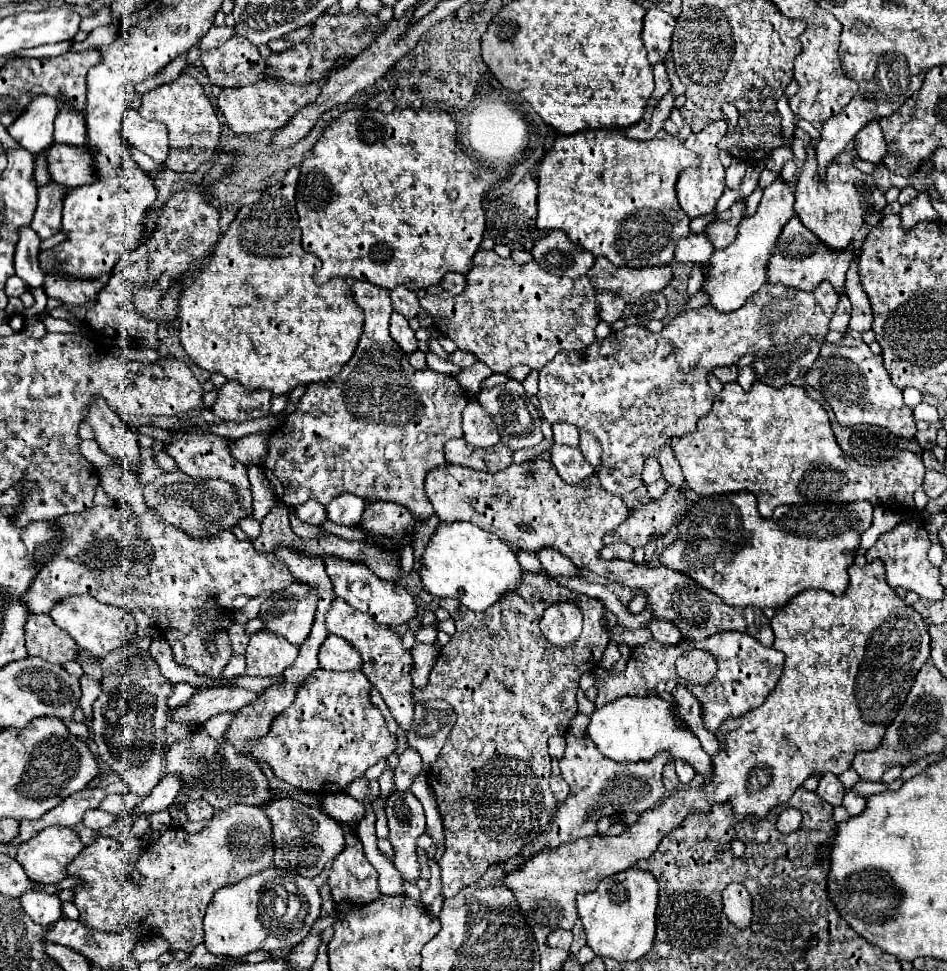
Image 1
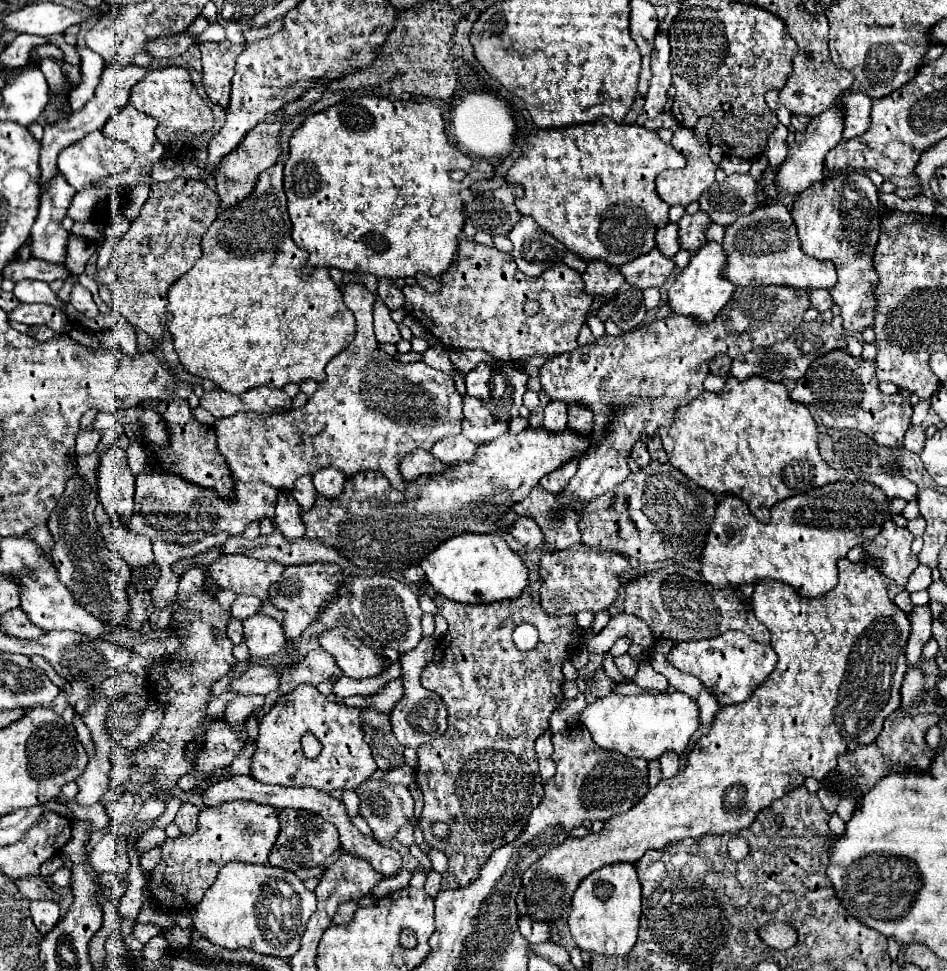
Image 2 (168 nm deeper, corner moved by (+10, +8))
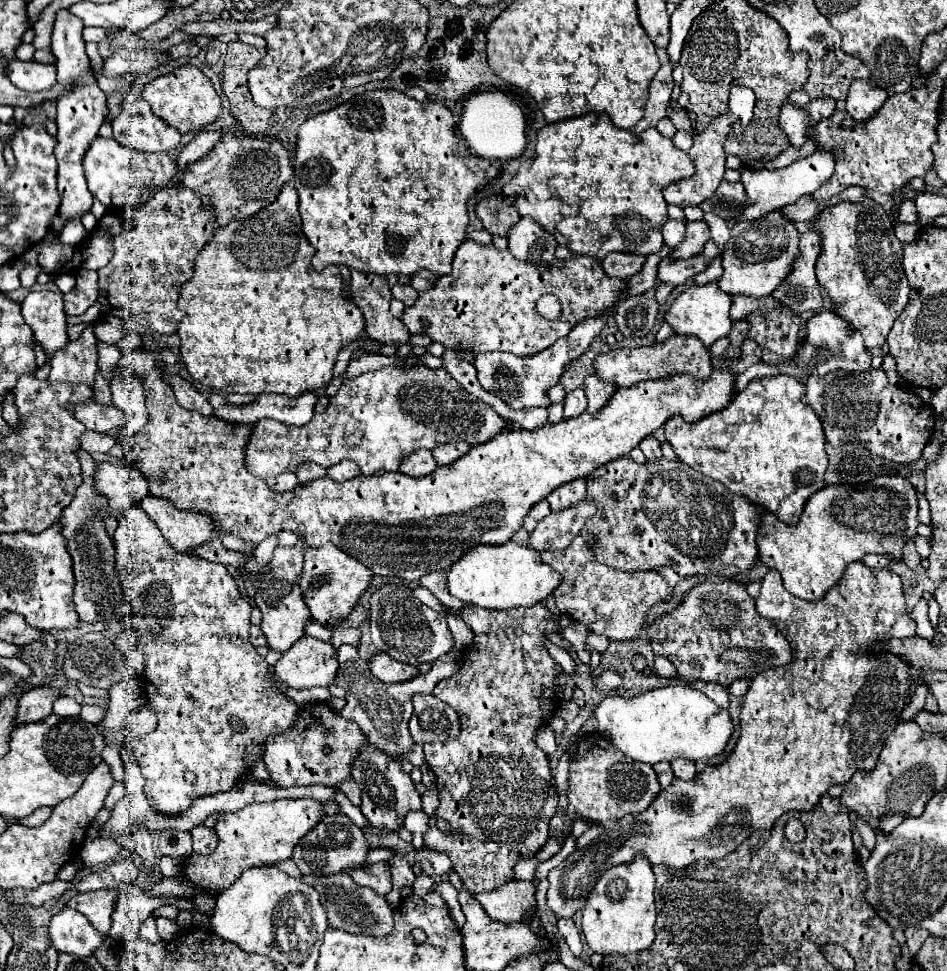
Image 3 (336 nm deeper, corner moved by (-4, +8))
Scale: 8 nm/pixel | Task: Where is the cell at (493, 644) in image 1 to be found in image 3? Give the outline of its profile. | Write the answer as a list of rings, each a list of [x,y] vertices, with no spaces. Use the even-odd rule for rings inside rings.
[[[466,604],[460,610],[460,618],[472,628],[474,640],[462,652],[460,670],[452,678],[440,680],[432,694],[454,706],[460,716],[462,732],[450,742],[424,744],[424,756],[428,768],[436,774],[436,788],[440,792],[436,818],[450,822],[454,830],[460,830],[462,838],[444,834],[436,828],[436,822],[430,822],[424,834],[424,846],[450,856],[466,892],[484,894],[510,882],[516,858],[536,854],[550,836],[548,822],[558,808],[558,792],[550,782],[552,772],[548,754],[538,748],[534,736],[538,728],[548,724],[562,706],[558,686],[554,684],[554,680],[562,674],[562,668],[546,650],[546,634],[560,632],[562,626],[560,616],[550,612],[544,604],[502,612]]]

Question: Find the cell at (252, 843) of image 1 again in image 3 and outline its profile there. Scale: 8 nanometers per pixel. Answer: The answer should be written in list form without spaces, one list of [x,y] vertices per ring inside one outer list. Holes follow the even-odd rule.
[[[312,798],[254,802],[250,806],[244,806],[238,812],[222,812],[218,814],[218,820],[214,826],[218,834],[216,850],[208,856],[192,852],[182,862],[182,872],[194,884],[194,888],[202,888],[210,894],[218,894],[226,890],[246,868],[288,860],[292,856],[294,844],[318,820],[322,820],[322,816],[324,816],[322,804]]]

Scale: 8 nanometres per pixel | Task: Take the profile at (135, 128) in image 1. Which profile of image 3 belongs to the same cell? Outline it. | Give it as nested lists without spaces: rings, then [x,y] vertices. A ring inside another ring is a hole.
[[[142,98],[124,104],[122,114],[112,122],[112,132],[120,144],[142,152],[168,152],[180,144],[180,132],[160,120]]]

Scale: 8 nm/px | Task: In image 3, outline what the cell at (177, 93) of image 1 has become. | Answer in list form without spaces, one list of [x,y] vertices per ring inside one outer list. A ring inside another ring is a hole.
[[[192,64],[180,66],[180,68],[172,70],[170,74],[158,76],[152,82],[148,82],[144,86],[142,98],[150,104],[150,108],[156,116],[160,116],[166,124],[178,128],[182,134],[192,132],[192,130],[202,130],[204,126],[216,122],[222,112],[220,96],[212,88],[210,78]]]

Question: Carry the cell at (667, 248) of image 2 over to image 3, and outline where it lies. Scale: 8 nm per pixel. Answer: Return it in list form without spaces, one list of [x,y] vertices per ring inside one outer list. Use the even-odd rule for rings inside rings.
[[[668,220],[662,226],[662,236],[664,236],[664,244],[670,250],[676,250],[682,240],[684,240],[684,232],[686,232],[686,222],[684,220]]]

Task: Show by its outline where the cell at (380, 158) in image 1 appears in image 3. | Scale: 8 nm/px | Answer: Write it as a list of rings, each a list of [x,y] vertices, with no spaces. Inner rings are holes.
[[[374,90],[364,92],[360,96],[354,96],[352,100],[344,102],[342,106],[316,114],[310,120],[306,120],[298,128],[298,142],[296,142],[296,158],[294,158],[294,188],[300,196],[300,216],[302,216],[302,232],[306,234],[308,242],[316,248],[316,256],[312,258],[312,266],[316,272],[322,272],[326,266],[348,266],[352,270],[370,272],[370,274],[406,274],[412,276],[420,270],[430,270],[436,276],[444,276],[452,270],[452,258],[458,250],[458,246],[466,240],[466,226],[468,226],[468,208],[466,202],[470,194],[482,186],[484,182],[494,180],[500,176],[500,162],[482,160],[480,156],[474,156],[456,134],[456,120],[448,104],[438,100],[412,100],[406,94],[398,90]]]

